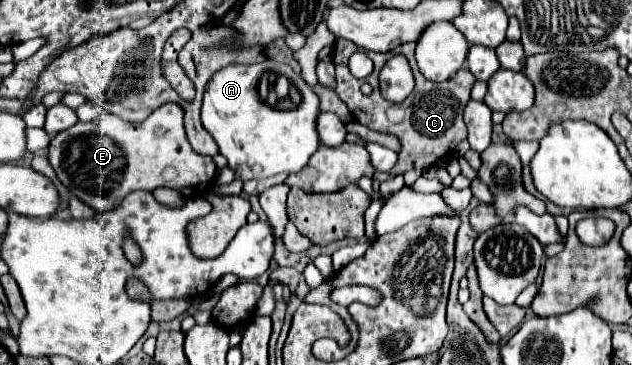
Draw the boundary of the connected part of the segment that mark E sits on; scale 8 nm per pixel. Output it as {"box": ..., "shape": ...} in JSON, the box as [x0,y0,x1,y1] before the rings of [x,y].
{"box":[47,102,217,214],"shape":[[[167,102],[159,106],[149,118],[137,124],[129,124],[111,112],[101,112],[99,118],[95,118],[93,122],[87,122],[87,124],[77,122],[73,128],[53,136],[47,148],[47,158],[57,172],[57,178],[79,200],[83,200],[85,204],[91,204],[99,214],[109,212],[109,208],[117,206],[123,200],[123,196],[127,196],[133,190],[151,192],[153,188],[159,188],[159,186],[167,186],[179,192],[185,192],[195,186],[199,186],[199,190],[207,190],[213,182],[213,176],[215,176],[213,172],[217,170],[217,166],[211,156],[201,156],[191,148],[183,128],[183,116],[185,112],[175,102]]]}

